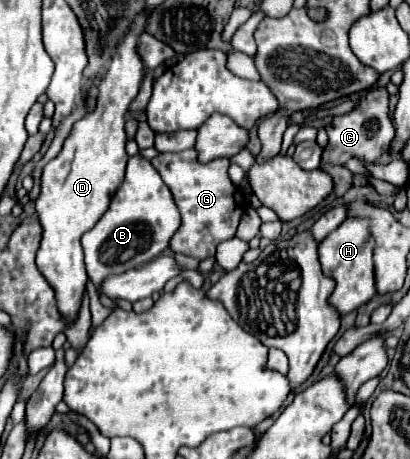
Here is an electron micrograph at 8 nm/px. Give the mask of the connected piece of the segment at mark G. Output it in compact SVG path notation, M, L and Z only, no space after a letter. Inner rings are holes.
M186 149L180 153L160 153L152 159L152 165L170 187L182 215L180 229L170 239L170 249L174 253L192 255L198 259L214 255L220 241L234 237L238 221L244 213L244 195L228 177L230 159L220 157L200 163L196 149Z

